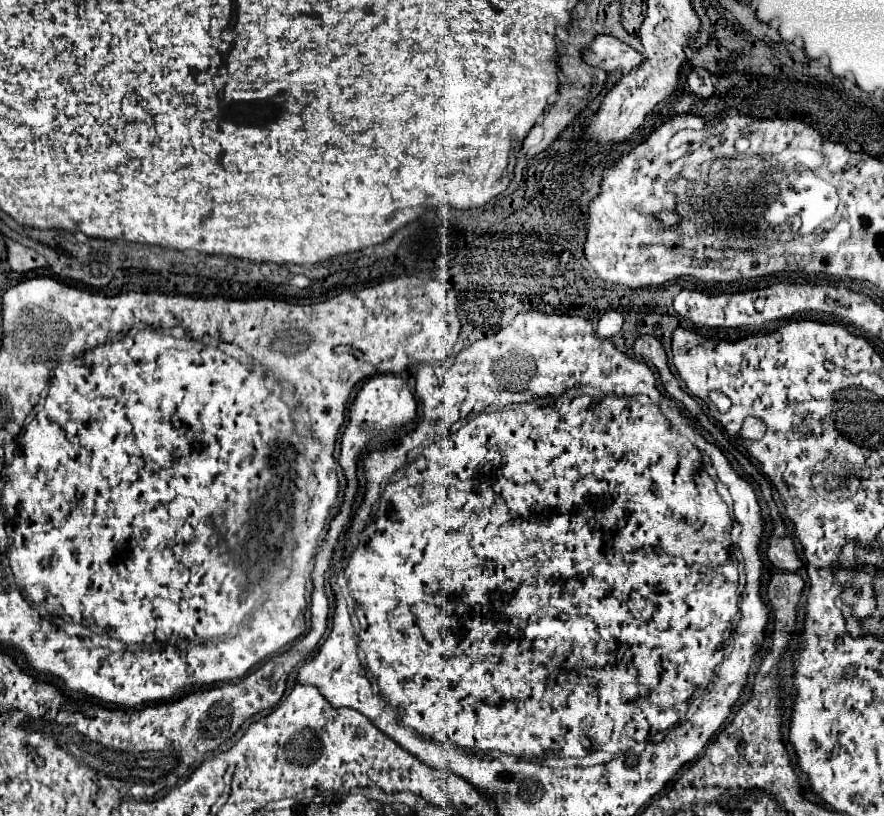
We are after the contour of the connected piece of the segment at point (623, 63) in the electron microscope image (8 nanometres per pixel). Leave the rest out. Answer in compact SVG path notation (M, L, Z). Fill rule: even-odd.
M596 35L594 41L588 45L588 49L582 49L582 61L600 67L606 73L612 71L630 71L634 65L642 63L642 53L634 51L632 47L624 45L616 37L610 35Z

